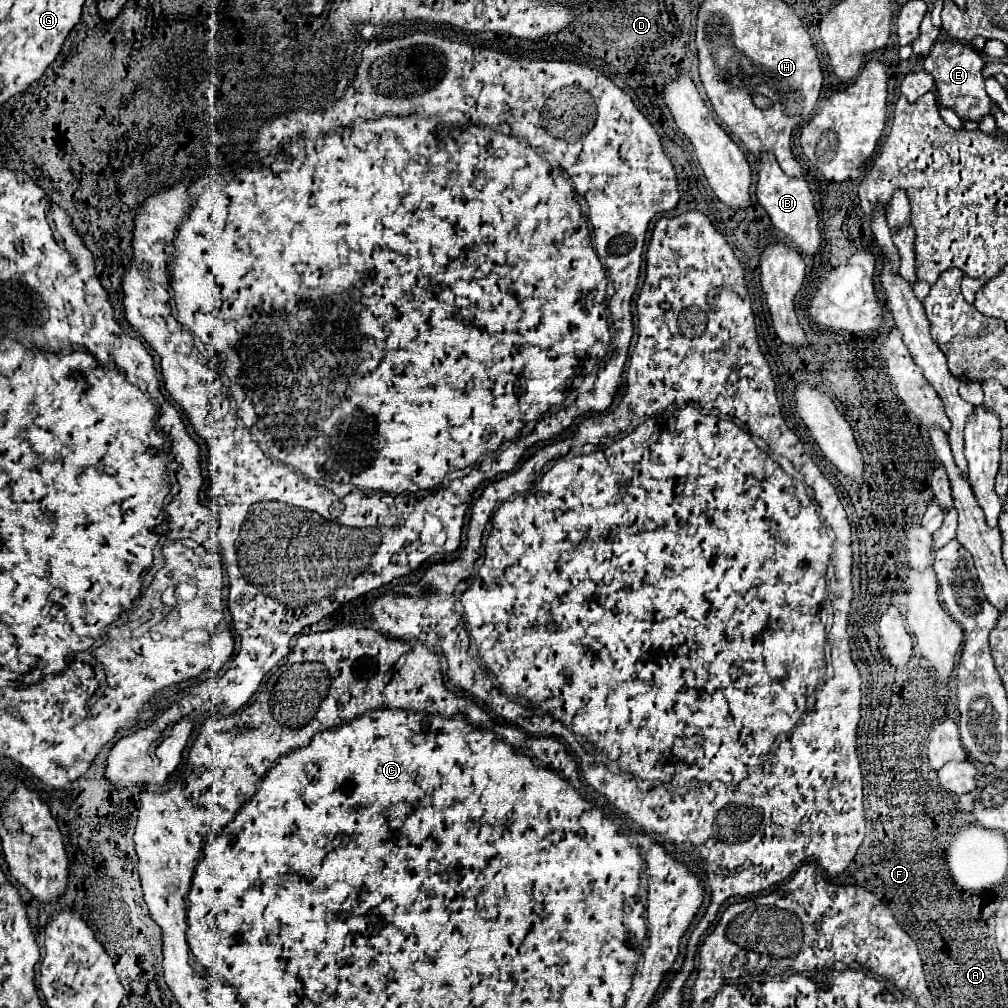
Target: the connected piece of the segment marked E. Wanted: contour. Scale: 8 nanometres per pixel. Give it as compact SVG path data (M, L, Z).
M943 41L935 43L929 51L929 55L923 61L923 69L933 75L935 79L935 89L937 89L937 99L943 107L953 109L961 119L967 121L981 121L985 115L991 115L993 107L999 107L985 91L985 77L983 77L983 67L985 59L977 49L965 43L957 41Z

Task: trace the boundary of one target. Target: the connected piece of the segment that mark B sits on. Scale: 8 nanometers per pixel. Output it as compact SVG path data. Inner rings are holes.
M763 155L761 159L761 169L759 169L759 183L757 183L757 199L761 207L767 211L773 227L781 231L787 239L791 239L801 253L805 255L815 255L821 247L821 229L819 229L819 219L817 211L813 205L813 195L805 179L797 177L787 177L781 167L777 165L773 155Z

